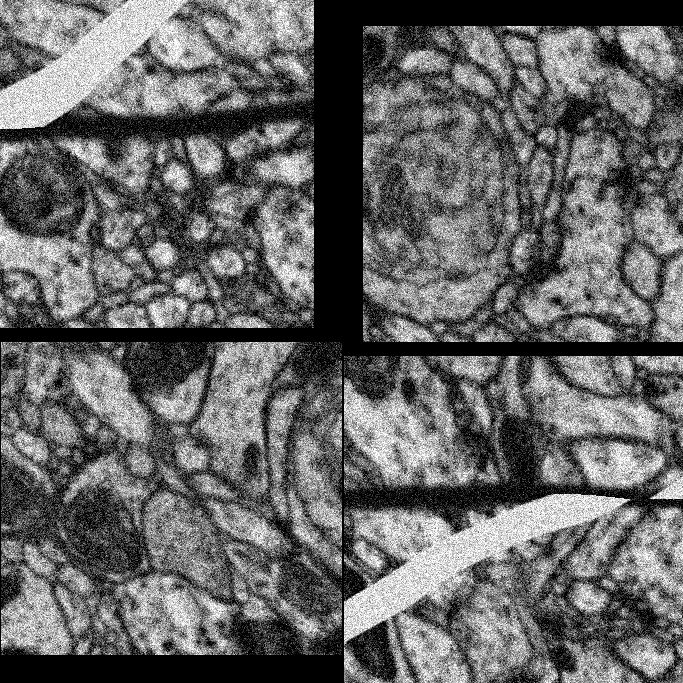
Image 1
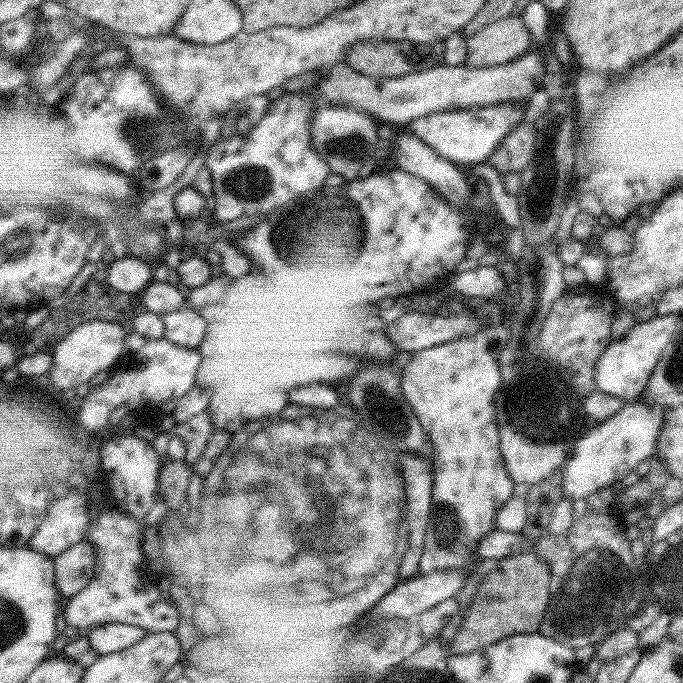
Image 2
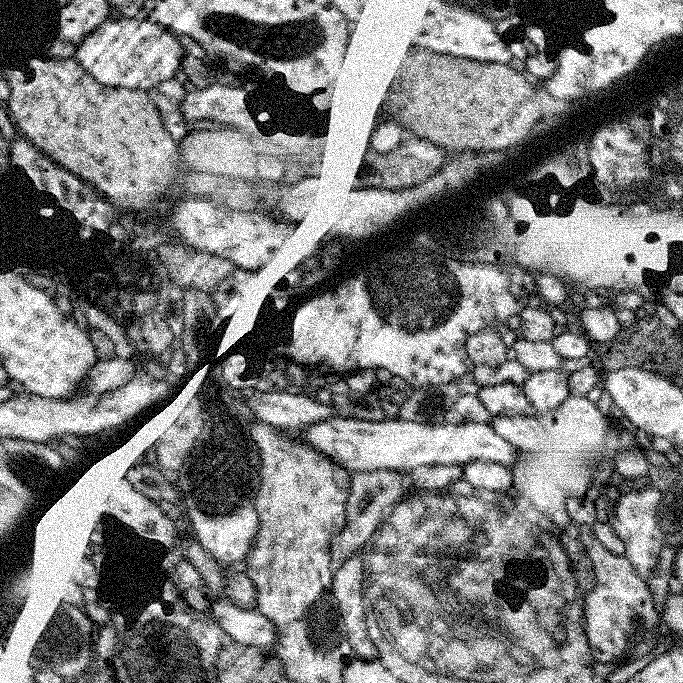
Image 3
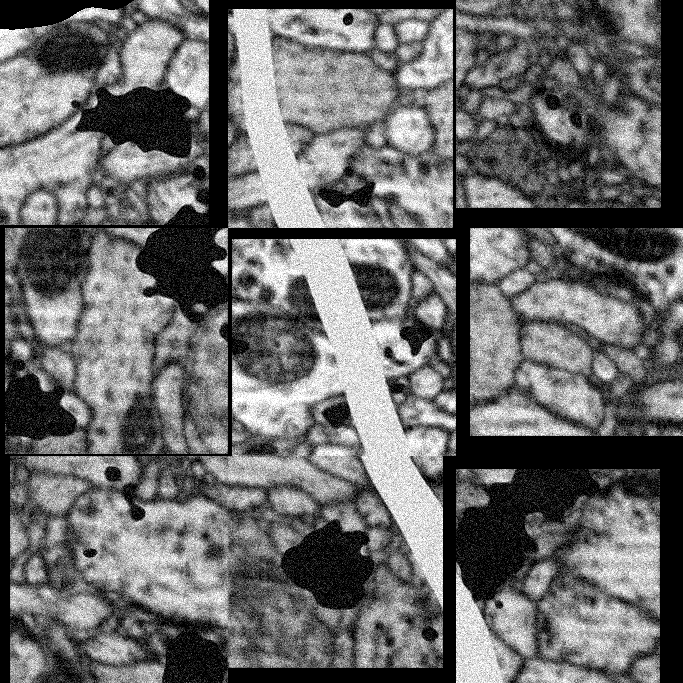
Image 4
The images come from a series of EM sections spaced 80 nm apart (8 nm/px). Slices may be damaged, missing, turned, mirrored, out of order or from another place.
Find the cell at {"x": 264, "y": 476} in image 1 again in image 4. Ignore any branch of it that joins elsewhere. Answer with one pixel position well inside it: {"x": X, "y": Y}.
{"x": 129, "y": 299}

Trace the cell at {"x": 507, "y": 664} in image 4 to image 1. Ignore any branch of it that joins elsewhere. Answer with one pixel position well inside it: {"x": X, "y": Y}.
{"x": 642, "y": 269}

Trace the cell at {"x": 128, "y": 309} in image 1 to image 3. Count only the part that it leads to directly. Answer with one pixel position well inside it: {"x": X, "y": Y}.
{"x": 496, "y": 399}

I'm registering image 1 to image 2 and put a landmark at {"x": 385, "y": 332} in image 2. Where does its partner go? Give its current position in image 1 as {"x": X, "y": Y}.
{"x": 671, "y": 658}

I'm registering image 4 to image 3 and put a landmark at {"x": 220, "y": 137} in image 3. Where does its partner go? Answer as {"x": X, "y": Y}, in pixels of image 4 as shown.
{"x": 561, "y": 333}

